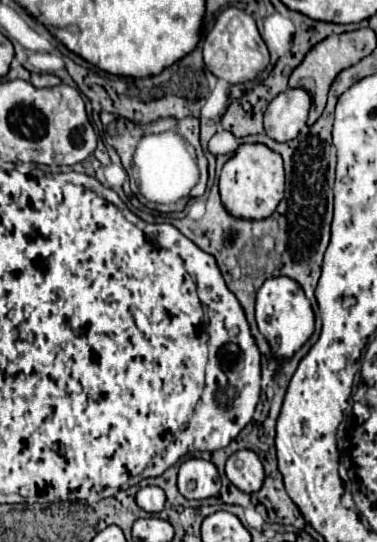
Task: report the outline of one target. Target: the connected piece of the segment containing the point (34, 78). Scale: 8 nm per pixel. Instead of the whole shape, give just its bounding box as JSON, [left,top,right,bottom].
[31,74,61,88]

